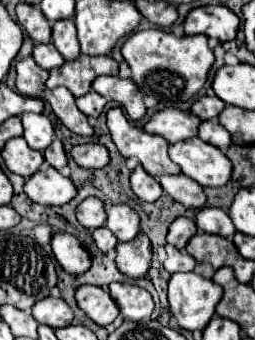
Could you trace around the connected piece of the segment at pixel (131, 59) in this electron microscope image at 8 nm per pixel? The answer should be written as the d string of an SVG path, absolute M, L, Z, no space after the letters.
M158 28L134 32L128 36L122 46L122 56L132 70L132 80L136 86L144 94L158 98L164 106L180 106L182 102L194 98L204 86L208 70L214 64L214 54L208 48L208 38L204 34L178 38L172 32Z

